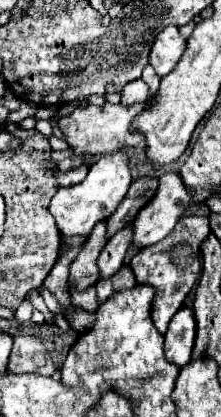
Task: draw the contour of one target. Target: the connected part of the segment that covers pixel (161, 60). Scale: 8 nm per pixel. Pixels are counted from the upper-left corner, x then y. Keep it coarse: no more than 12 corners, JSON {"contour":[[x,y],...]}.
{"contour":[[175,26],[157,34],[149,64],[167,76],[185,50]]}

